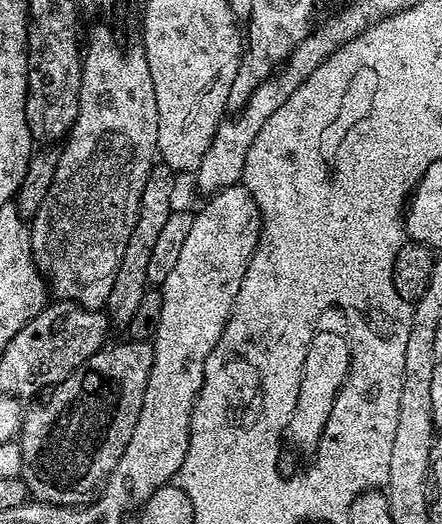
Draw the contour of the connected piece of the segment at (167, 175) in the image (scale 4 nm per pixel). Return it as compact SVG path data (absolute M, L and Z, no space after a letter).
M166 166L152 167L149 178L145 182L145 190L141 194L139 217L133 226L133 234L129 234L129 243L125 246L125 254L121 258L121 266L117 266L117 278L113 278L113 290L109 290L109 298L105 305L106 315L112 325L125 326L133 318L137 306L141 306L141 298L149 290L147 283L147 267L149 254L153 254L153 246L157 243L157 234L161 234L161 226L169 222L173 205L171 195L175 192L175 180L170 168Z

